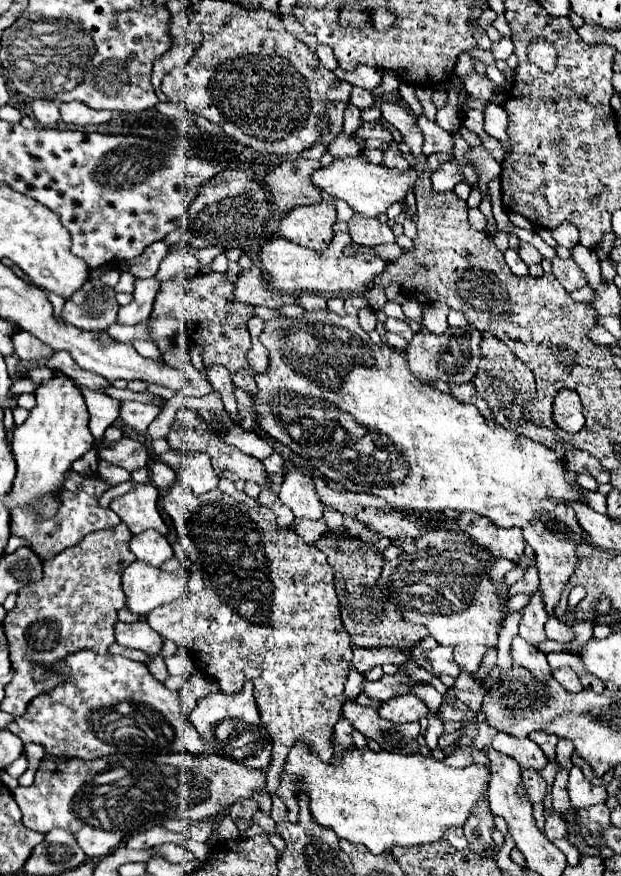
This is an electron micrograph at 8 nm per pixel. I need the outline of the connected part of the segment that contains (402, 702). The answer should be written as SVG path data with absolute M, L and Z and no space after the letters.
M405 694L399 698L393 698L379 706L379 716L389 722L413 722L425 718L429 712L427 704L417 698L415 694Z

